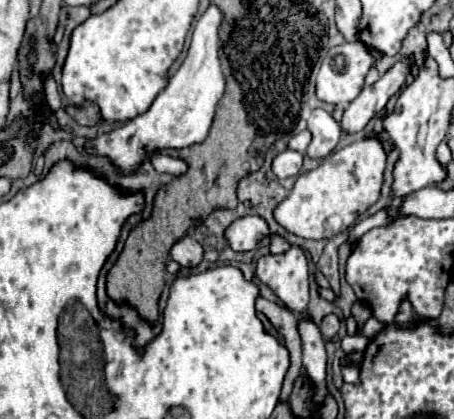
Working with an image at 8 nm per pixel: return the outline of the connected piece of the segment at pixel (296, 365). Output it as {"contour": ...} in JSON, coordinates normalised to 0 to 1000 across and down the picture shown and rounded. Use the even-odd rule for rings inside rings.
{"contour":[[[584,711],[566,716],[566,740],[579,745],[597,764],[597,773],[628,802],[628,826],[632,826],[639,847],[639,874],[628,895],[615,959],[632,959],[637,940],[645,931],[645,916],[667,890],[663,802],[659,802],[659,788],[654,788],[659,764],[637,735],[623,735],[623,730],[615,730],[606,721],[593,721]]]}

